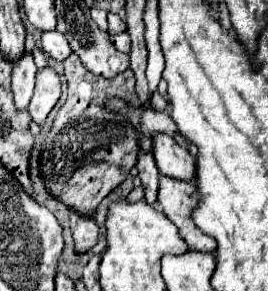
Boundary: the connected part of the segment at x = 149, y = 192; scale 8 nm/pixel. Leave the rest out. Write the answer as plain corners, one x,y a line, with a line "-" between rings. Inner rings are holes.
139,139
139,161
137,161
137,169
139,169
139,177
143,181
145,201
147,203
155,203
157,201
157,189
159,189
159,169
157,169
157,163
155,163
151,147
149,147
149,151
143,151
141,139

